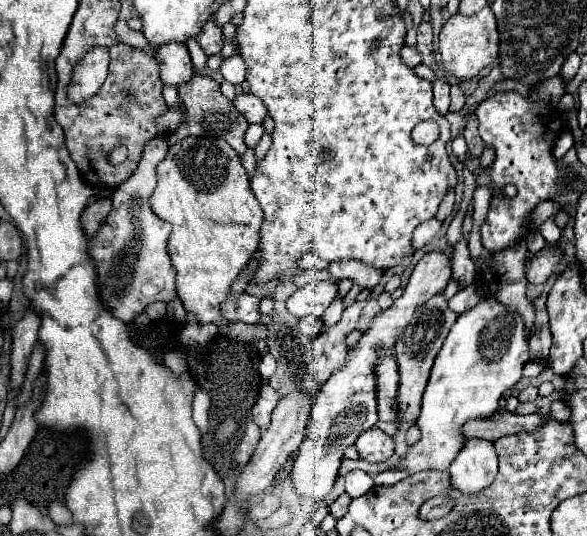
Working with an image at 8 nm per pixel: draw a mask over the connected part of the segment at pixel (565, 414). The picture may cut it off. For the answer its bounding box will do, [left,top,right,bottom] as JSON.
[551,401,571,421]

